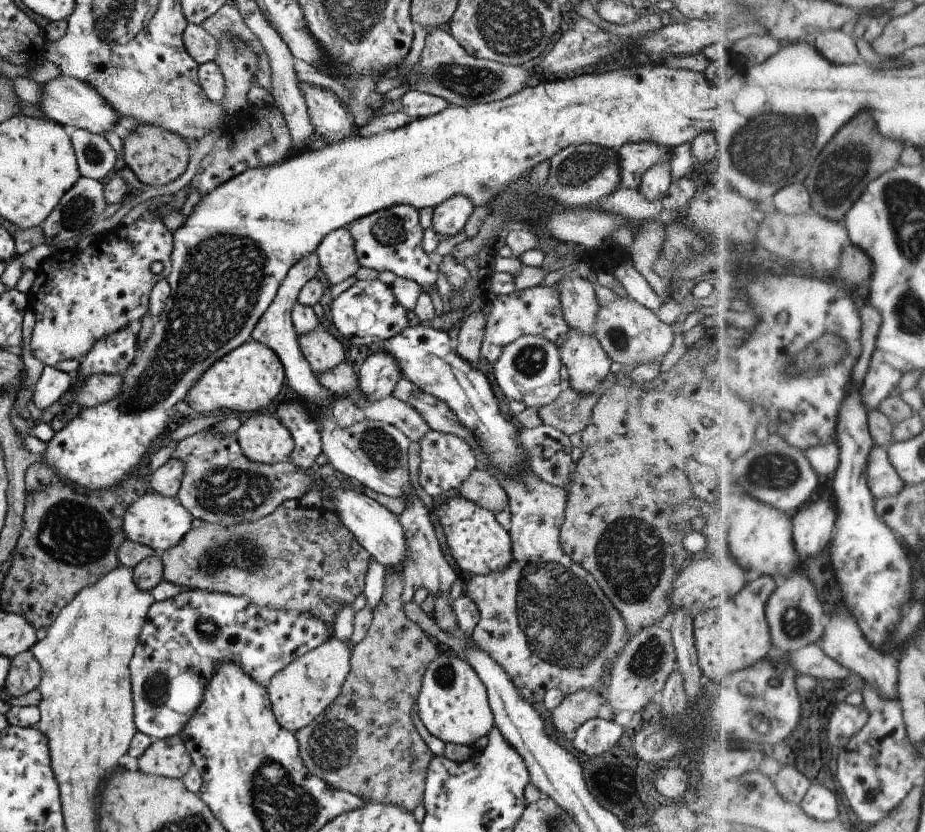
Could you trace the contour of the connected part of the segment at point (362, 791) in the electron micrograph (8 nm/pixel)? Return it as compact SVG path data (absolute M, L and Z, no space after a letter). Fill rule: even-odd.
M399 571L387 572L384 578L383 594L381 600L374 606L372 610L372 621L365 633L365 636L354 645L350 646L350 669L348 675L345 677L343 684L340 688L340 693L335 697L333 702L330 702L321 714L318 714L313 720L306 724L303 728L294 732L295 740L298 744L299 758L303 760L305 768L309 770L311 774L322 778L328 787L333 787L341 790L345 790L351 794L355 794L361 797L364 801L391 803L401 807L402 809L411 811L422 802L422 796L424 793L424 780L426 777L426 766L431 760L432 752L428 750L423 742L419 733L413 727L409 712L411 712L411 706L416 702L418 697L418 690L420 689L420 682L427 668L427 665L438 655L440 648L436 642L426 635L419 627L413 623L410 619L405 617L401 606L401 598L399 595L402 593L404 587L404 580L402 579L402 573ZM383 708L389 708L389 716L385 720L381 720L381 710Z

